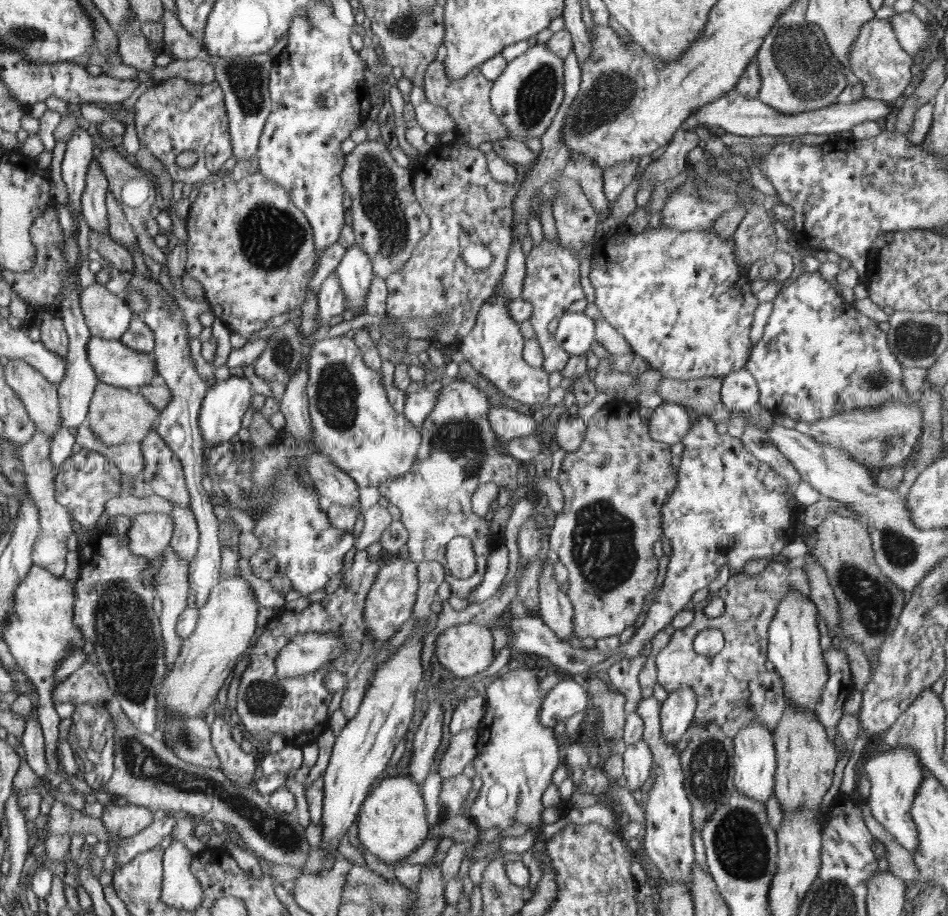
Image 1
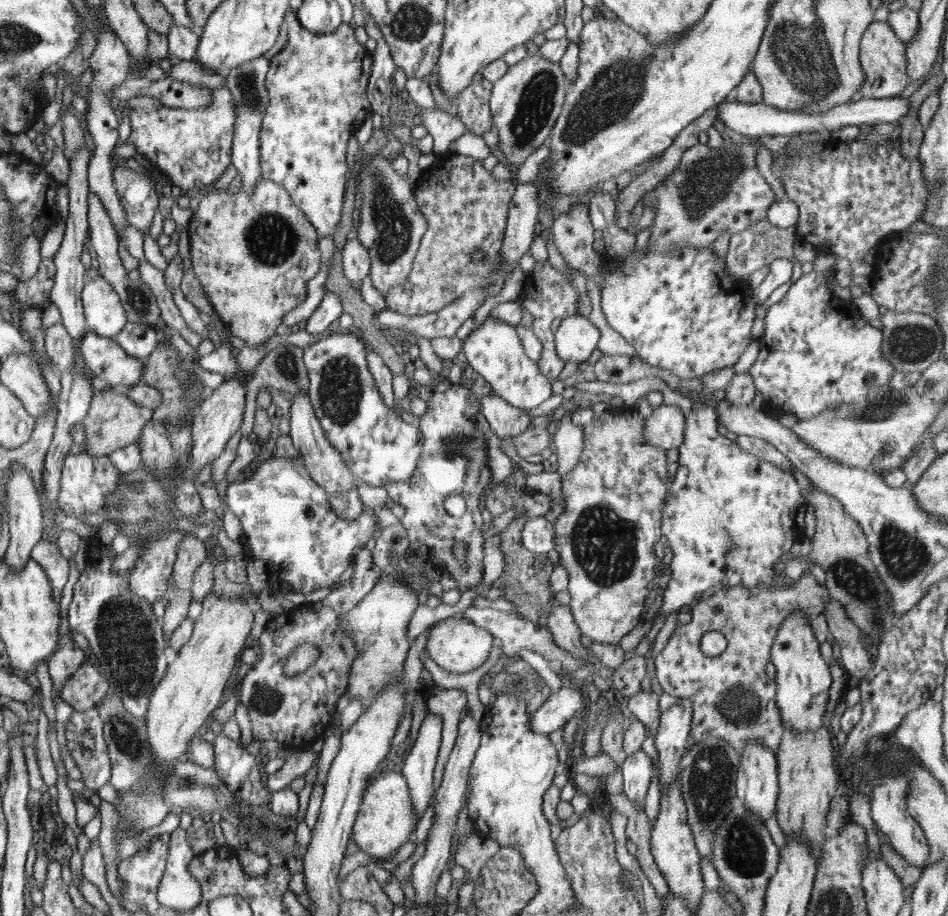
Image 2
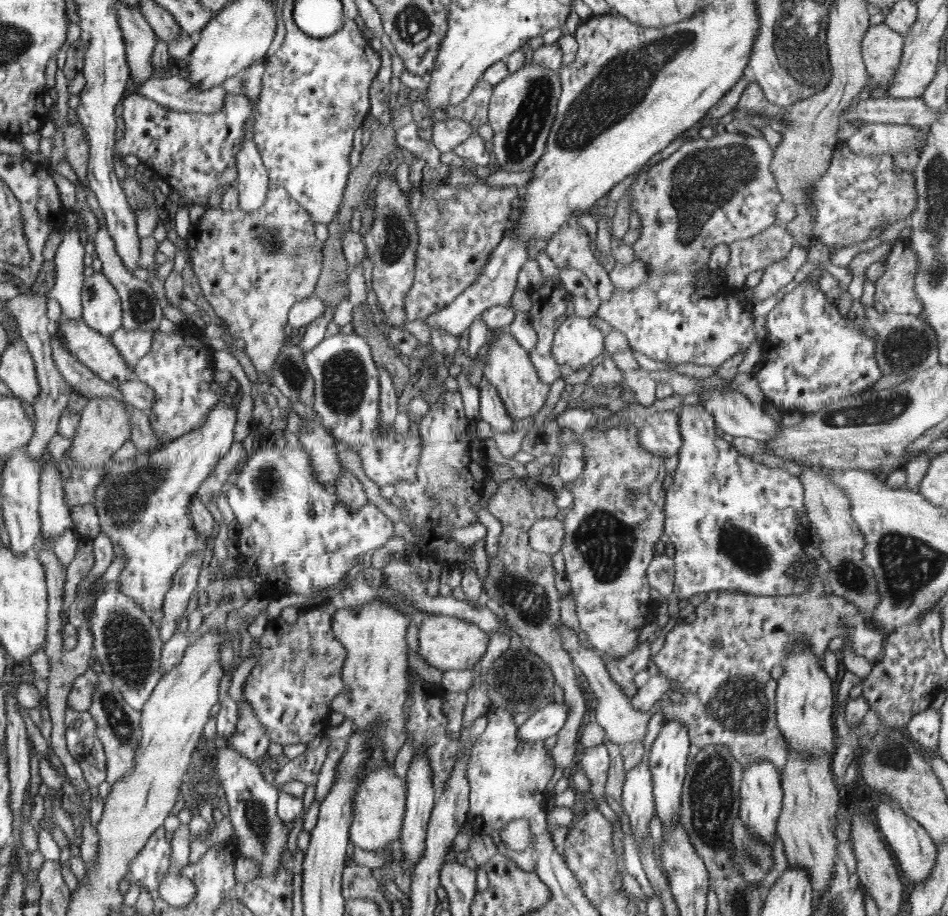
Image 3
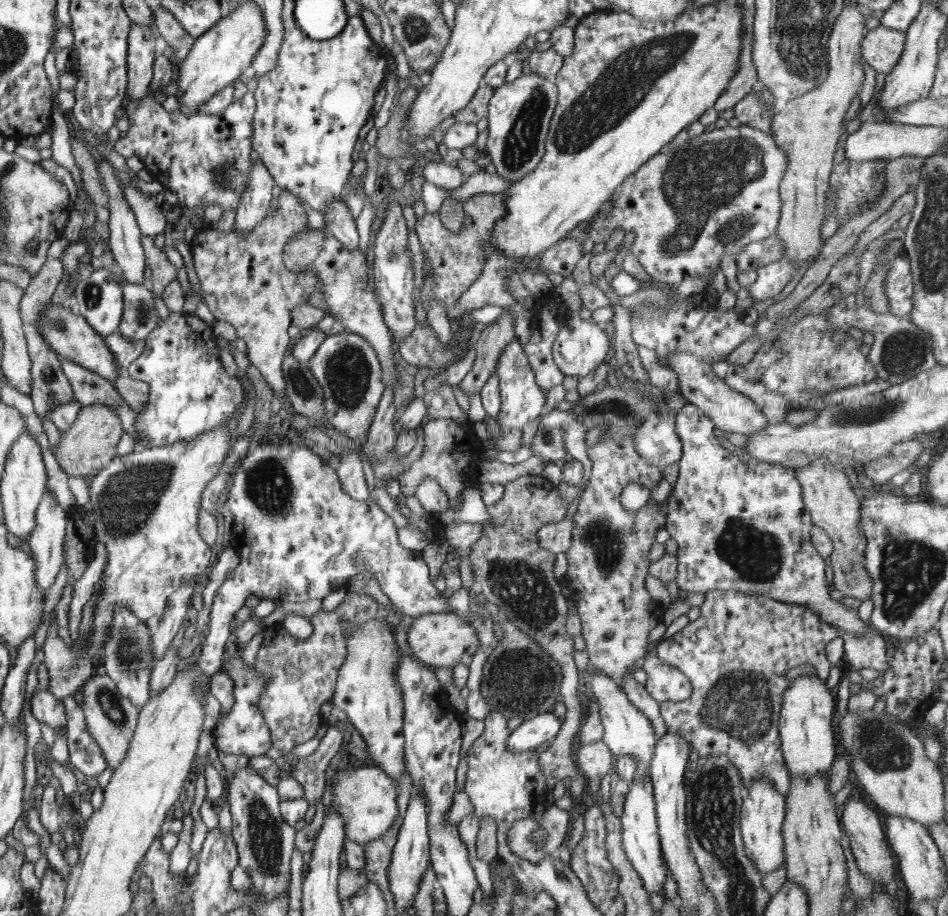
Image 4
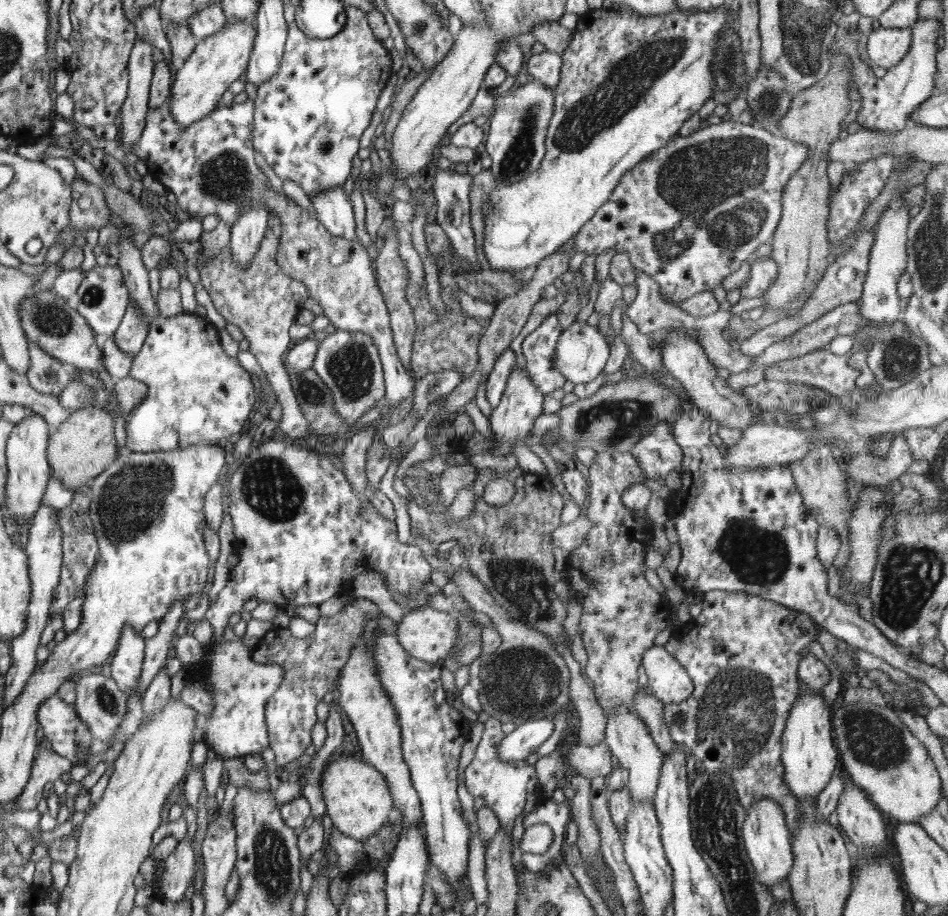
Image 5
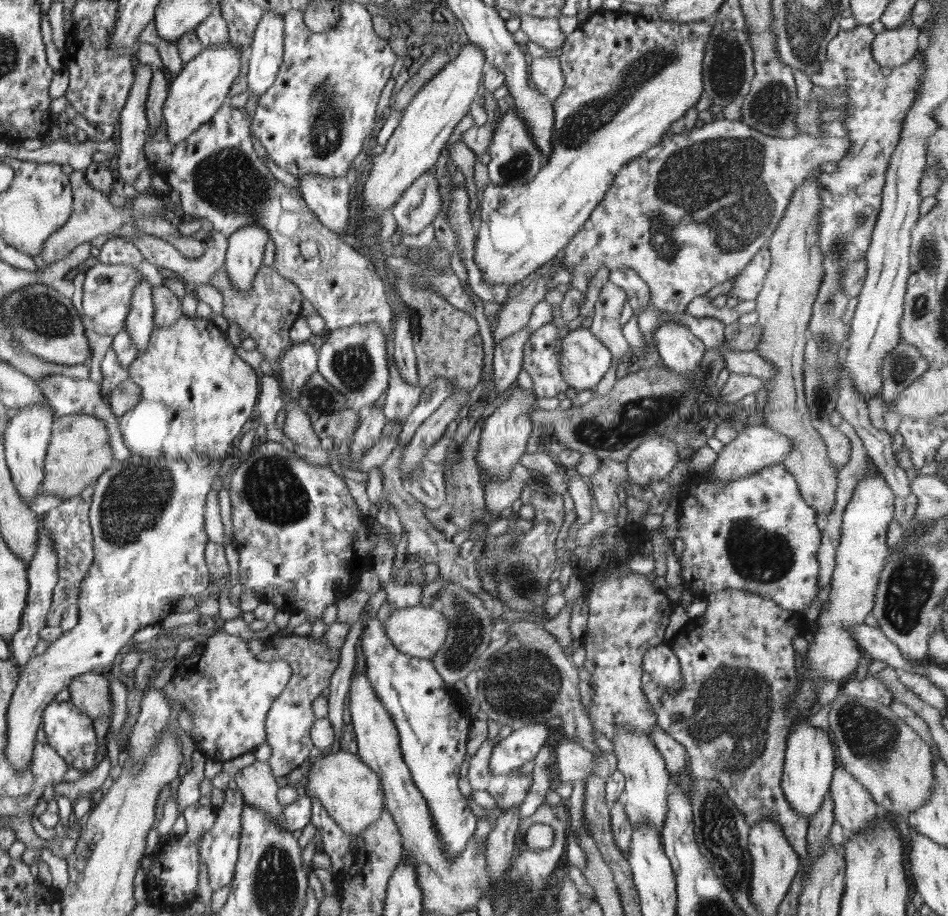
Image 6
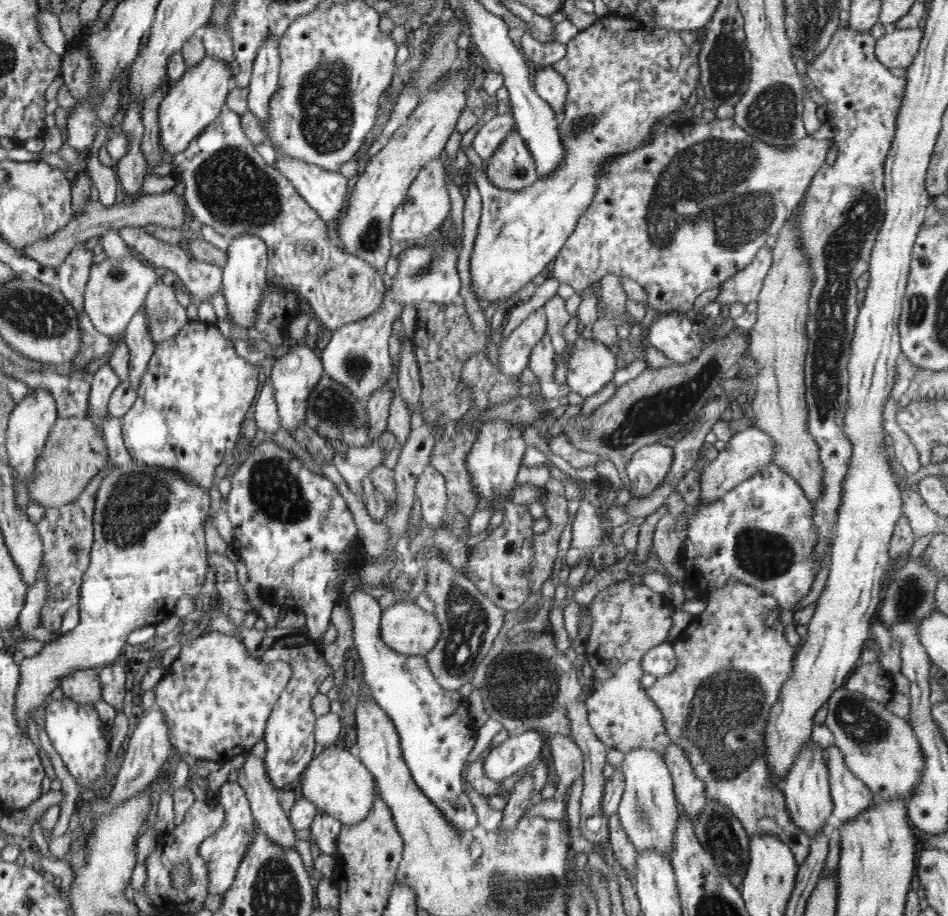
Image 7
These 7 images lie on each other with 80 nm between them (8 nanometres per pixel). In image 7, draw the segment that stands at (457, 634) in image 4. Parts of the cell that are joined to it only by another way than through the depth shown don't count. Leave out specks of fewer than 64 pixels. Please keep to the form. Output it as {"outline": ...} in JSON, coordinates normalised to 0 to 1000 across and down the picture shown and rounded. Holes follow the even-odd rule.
{"outline":[[[436,656],[420,657],[402,668],[401,694],[408,706],[431,716],[448,717],[465,693],[465,683],[458,668],[447,667]]]}

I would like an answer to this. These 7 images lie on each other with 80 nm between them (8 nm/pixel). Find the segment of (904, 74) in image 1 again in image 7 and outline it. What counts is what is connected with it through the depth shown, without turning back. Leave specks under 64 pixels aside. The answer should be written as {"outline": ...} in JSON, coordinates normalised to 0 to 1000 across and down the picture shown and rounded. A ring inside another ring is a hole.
{"outline":[[[972,28],[945,31],[943,35],[934,36],[923,44],[923,62],[936,75],[957,75],[970,53],[973,40]]]}

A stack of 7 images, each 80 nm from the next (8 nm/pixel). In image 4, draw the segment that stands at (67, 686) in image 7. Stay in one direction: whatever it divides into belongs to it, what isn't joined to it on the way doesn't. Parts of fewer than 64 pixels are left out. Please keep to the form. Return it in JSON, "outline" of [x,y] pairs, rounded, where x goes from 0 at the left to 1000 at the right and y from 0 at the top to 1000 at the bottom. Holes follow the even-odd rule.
{"outline":[[[103,731],[95,741],[91,740],[86,751],[89,764],[88,769],[84,769],[84,773],[90,779],[91,797],[107,817],[111,824],[111,831],[114,831],[114,834],[122,842],[135,822],[135,816],[137,816],[137,809],[141,805],[141,797],[145,793],[148,773],[131,762],[121,745]]]}

